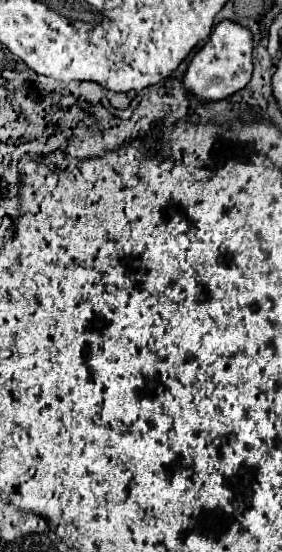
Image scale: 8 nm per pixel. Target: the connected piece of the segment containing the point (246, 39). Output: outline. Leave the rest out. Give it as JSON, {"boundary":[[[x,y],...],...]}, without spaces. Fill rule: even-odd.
{"boundary":[[[222,20],[214,26],[212,34],[204,42],[202,48],[196,50],[192,56],[184,76],[182,86],[184,90],[194,96],[200,104],[216,102],[230,98],[234,92],[246,88],[253,73],[252,63],[252,34],[248,28],[242,28],[230,20]]]}

